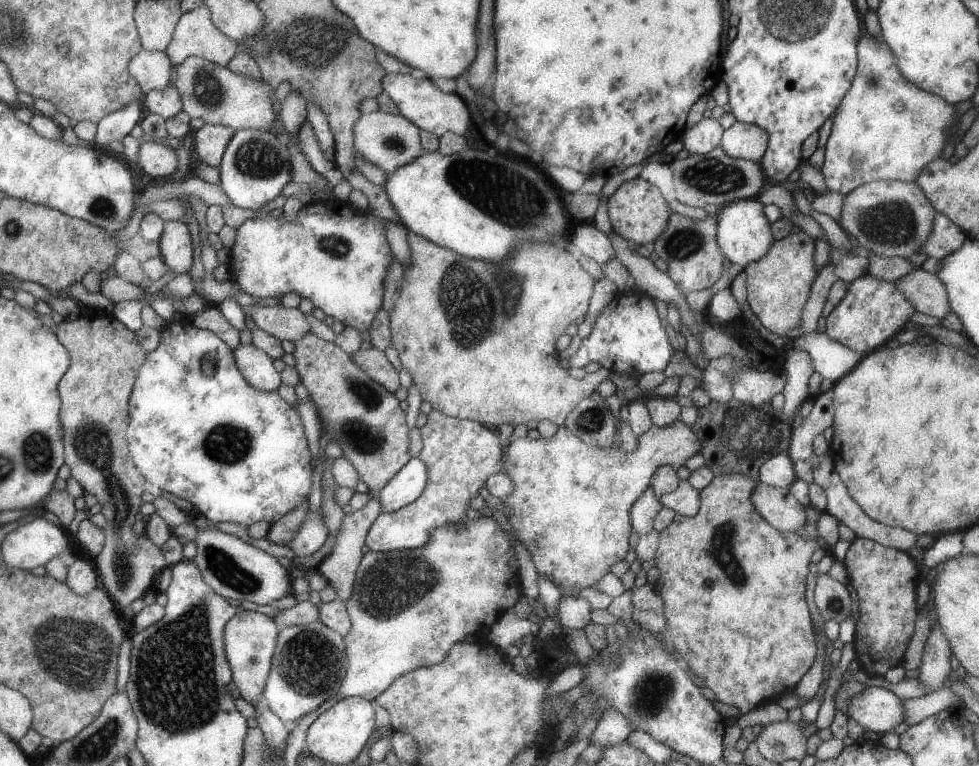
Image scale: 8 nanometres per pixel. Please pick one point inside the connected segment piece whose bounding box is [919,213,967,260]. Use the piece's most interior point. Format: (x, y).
(947, 236)

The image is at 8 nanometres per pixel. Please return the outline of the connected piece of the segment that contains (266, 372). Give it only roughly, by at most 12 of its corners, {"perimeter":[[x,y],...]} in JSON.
{"perimeter":[[254,346],[234,349],[242,376],[267,393],[281,385],[274,360]]}

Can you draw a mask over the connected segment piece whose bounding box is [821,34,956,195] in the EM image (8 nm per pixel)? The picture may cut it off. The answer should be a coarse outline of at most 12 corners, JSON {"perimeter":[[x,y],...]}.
{"perimeter":[[858,42],[858,70],[822,174],[847,195],[914,183],[950,142],[956,108]]}

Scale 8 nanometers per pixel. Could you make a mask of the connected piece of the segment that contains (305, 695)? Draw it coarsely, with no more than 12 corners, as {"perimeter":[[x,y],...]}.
{"perimeter":[[284,627],[262,699],[293,725],[337,694],[341,633]]}

